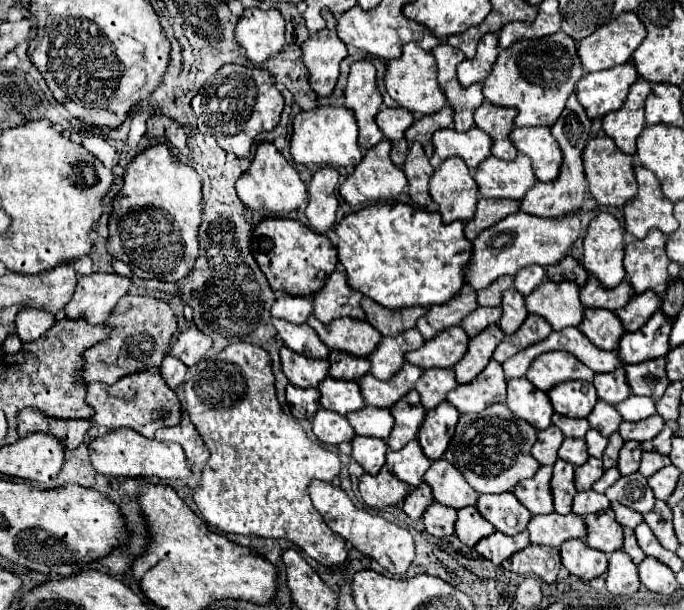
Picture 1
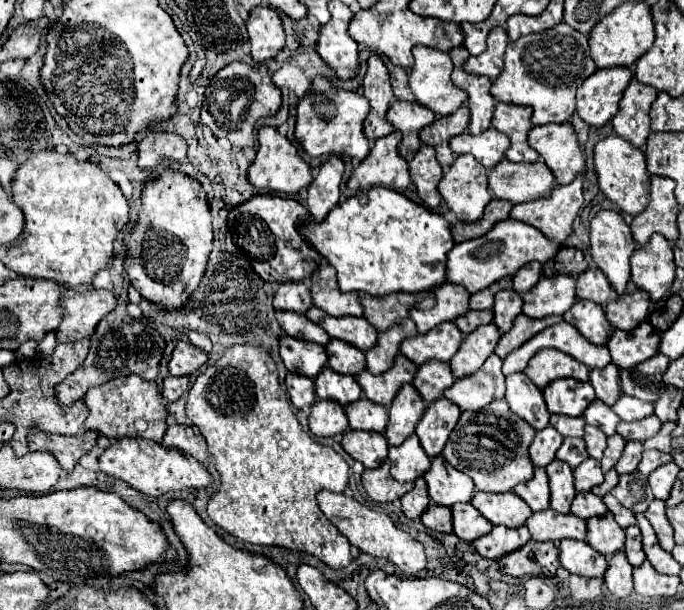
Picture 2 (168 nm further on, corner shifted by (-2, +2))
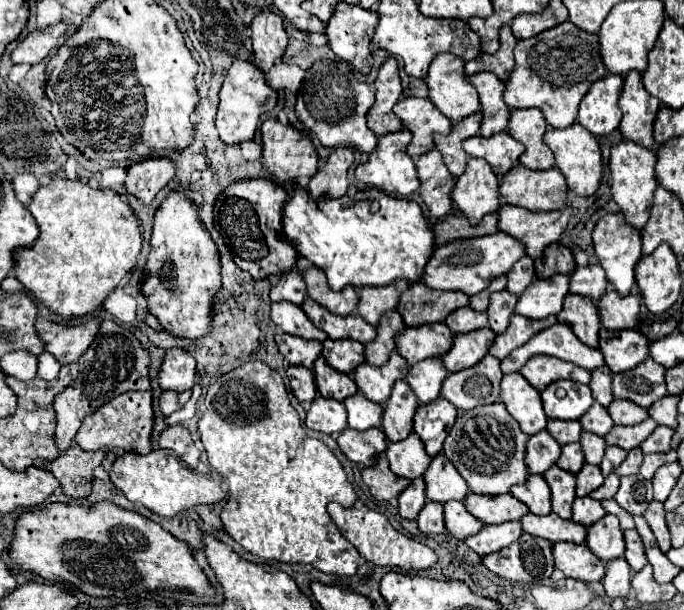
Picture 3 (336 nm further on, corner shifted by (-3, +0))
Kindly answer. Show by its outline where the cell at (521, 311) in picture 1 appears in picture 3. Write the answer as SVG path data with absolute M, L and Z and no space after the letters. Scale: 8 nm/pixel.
M499 291L491 295L487 315L489 315L489 327L495 333L503 333L509 327L509 319L515 313L515 303L517 303L517 297L509 291Z

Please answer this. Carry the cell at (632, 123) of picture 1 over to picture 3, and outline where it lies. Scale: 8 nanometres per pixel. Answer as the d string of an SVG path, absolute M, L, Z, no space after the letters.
M629 71L625 75L625 85L621 91L619 107L623 111L621 119L621 135L639 143L645 149L653 149L653 119L661 107L655 97L651 97L641 83L639 71Z

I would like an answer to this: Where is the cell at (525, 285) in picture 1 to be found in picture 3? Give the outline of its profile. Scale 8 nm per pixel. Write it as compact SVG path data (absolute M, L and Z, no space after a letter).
M523 257L519 259L513 269L507 273L507 291L511 291L513 295L521 295L529 283L535 279L535 267L533 267L533 259L531 257Z

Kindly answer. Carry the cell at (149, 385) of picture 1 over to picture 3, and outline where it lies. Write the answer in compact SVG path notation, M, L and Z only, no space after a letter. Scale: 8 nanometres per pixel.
M127 391L121 397L111 399L107 405L101 405L93 413L83 419L75 441L85 451L95 451L101 447L107 449L123 449L123 451L137 451L137 453L151 453L151 433L155 425L153 413L153 393L151 391Z

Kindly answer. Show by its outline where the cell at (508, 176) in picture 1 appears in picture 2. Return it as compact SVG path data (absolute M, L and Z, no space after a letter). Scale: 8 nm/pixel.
M502 159L488 175L492 197L506 199L510 203L524 203L540 197L548 197L556 181L546 163L512 163Z

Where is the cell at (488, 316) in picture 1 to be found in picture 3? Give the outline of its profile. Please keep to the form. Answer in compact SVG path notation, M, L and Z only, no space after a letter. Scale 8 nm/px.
M463 307L463 309L457 309L455 313L451 313L445 323L451 327L453 333L469 333L469 331L475 331L475 329L483 329L483 327L489 327L487 323L487 313L479 313L479 311L473 311L471 307Z

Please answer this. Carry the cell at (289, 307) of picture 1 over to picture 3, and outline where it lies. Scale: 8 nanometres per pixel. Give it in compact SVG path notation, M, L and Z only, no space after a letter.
M289 271L281 275L279 283L271 289L271 301L289 301L301 305L307 299L307 287L299 271Z

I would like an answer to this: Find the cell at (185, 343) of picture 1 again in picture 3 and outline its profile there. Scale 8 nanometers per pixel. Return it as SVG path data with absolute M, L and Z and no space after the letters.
M167 349L165 361L159 371L159 385L161 389L173 391L187 391L195 383L195 359L185 349Z

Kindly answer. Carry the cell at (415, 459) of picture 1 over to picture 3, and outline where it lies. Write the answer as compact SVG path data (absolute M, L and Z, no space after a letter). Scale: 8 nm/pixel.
M411 433L403 441L389 443L387 457L391 463L391 471L399 477L409 479L409 481L423 475L425 469L429 467L429 461L431 461L431 457L427 457L425 447L423 447L417 433Z

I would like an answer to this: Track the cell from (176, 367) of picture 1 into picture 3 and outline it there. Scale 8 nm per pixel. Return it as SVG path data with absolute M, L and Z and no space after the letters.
M163 391L161 399L159 399L159 409L163 411L163 415L171 415L173 411L177 411L179 405L179 393L175 391Z

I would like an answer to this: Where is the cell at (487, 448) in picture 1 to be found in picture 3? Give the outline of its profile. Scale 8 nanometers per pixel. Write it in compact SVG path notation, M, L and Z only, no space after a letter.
M499 401L493 405L475 407L471 411L459 411L457 421L443 443L443 455L463 475L473 493L503 495L509 493L513 485L523 485L529 477L525 465L527 441L527 433L519 429L519 423Z

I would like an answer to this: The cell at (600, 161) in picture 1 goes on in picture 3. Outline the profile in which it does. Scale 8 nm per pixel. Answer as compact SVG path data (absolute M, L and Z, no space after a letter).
M625 139L625 141L611 147L609 169L611 169L609 187L611 187L611 195L613 195L615 203L621 207L625 221L629 225L633 225L635 229L641 229L649 219L651 201L653 201L655 187L657 187L657 181L655 181L655 151L643 149L641 145Z

